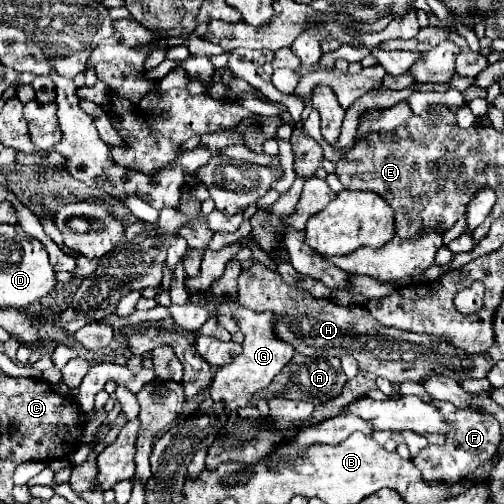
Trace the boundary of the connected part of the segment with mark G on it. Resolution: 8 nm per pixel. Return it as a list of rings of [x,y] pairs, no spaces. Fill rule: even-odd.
[[[238,306],[234,308],[232,312],[232,318],[238,322],[240,330],[244,332],[244,342],[242,342],[242,352],[236,356],[236,360],[224,368],[218,368],[216,376],[212,378],[212,384],[210,384],[210,396],[218,402],[224,402],[226,404],[226,410],[232,412],[236,408],[242,408],[242,406],[248,406],[250,404],[250,398],[266,388],[272,378],[292,360],[294,356],[294,346],[280,340],[274,332],[274,314],[272,312],[254,312],[250,308],[244,308],[244,306]]]

